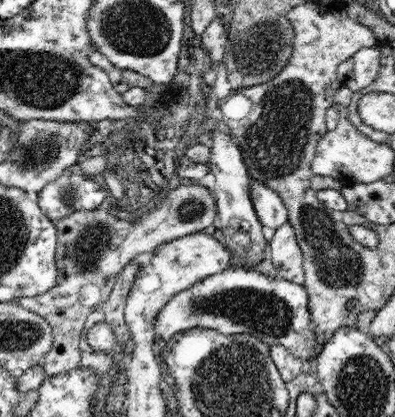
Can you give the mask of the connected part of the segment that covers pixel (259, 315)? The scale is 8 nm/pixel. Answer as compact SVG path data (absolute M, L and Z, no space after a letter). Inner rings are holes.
M229 266L172 297L156 314L154 332L169 341L176 333L196 327L210 328L224 335L252 335L272 345L281 341L293 356L310 361L315 356L318 331L311 324L308 294L304 286L270 278L246 266Z

